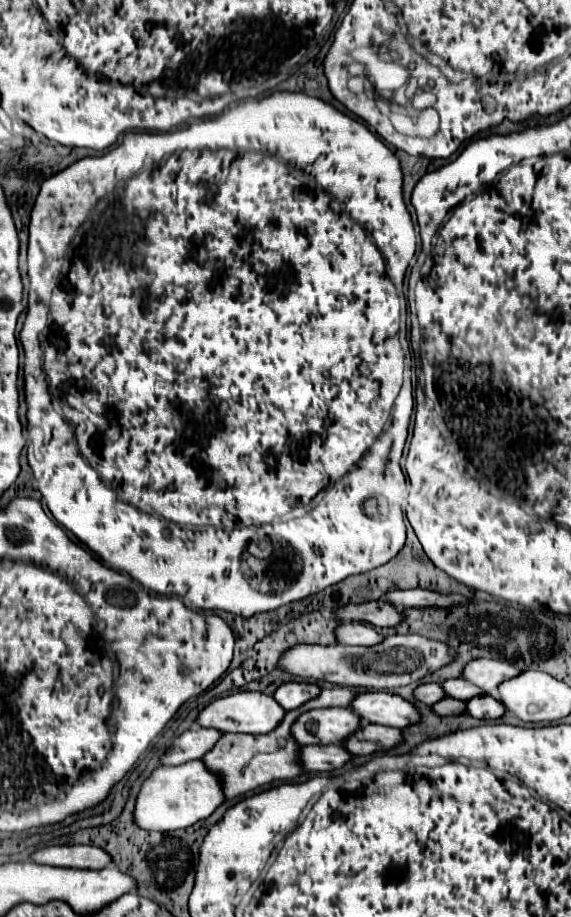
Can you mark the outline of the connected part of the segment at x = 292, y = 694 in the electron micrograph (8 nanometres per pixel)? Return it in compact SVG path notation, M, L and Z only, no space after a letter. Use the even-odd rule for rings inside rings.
M288 681L282 683L276 691L274 691L274 699L278 701L278 705L282 705L284 709L296 709L302 703L306 703L308 699L316 697L320 693L320 687L316 683L300 683L300 681Z

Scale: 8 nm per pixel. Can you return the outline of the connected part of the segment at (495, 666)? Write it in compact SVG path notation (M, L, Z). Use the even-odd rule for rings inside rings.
M474 659L466 663L462 671L462 679L470 681L472 685L478 685L484 693L494 695L496 685L518 675L520 671L508 663L508 661L496 661L496 659Z

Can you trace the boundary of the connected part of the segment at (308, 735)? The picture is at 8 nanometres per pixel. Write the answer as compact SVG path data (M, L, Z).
M312 709L296 719L296 723L292 725L292 737L298 745L340 743L344 737L354 733L360 723L360 717L354 715L352 709Z

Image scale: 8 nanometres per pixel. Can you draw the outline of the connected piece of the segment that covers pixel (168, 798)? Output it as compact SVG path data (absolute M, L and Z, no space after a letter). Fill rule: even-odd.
M190 761L180 767L156 767L142 783L134 805L134 823L144 831L174 831L206 819L224 801L218 779L202 765Z

